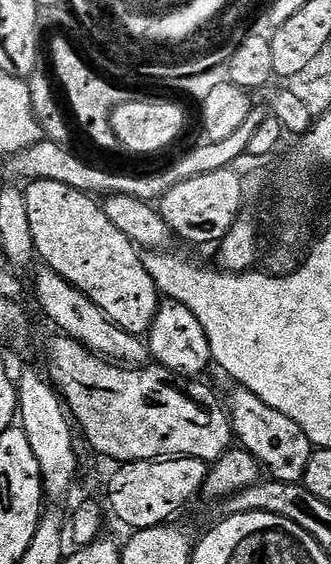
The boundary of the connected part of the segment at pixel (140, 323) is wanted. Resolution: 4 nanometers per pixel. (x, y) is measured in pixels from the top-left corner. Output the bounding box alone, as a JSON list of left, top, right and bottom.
[25,180,160,337]

